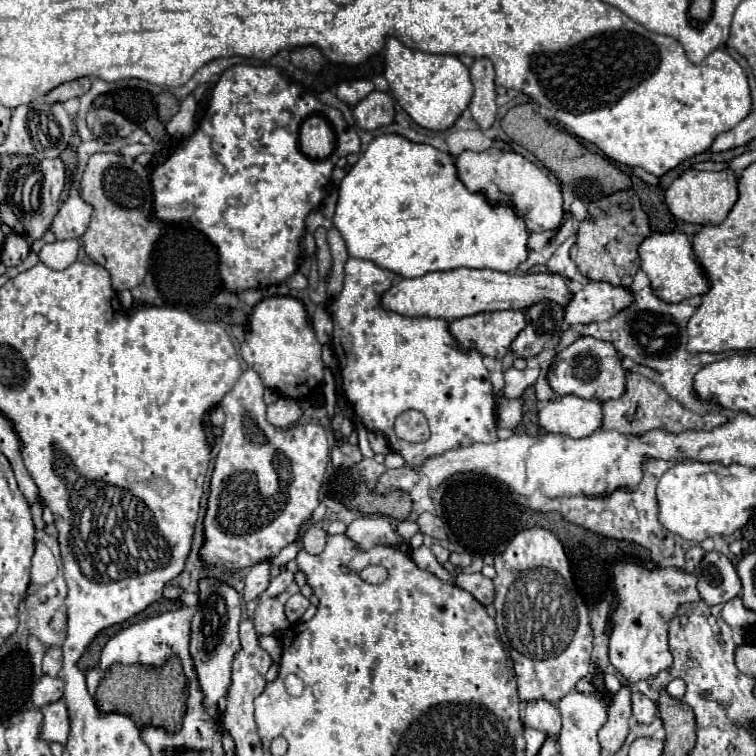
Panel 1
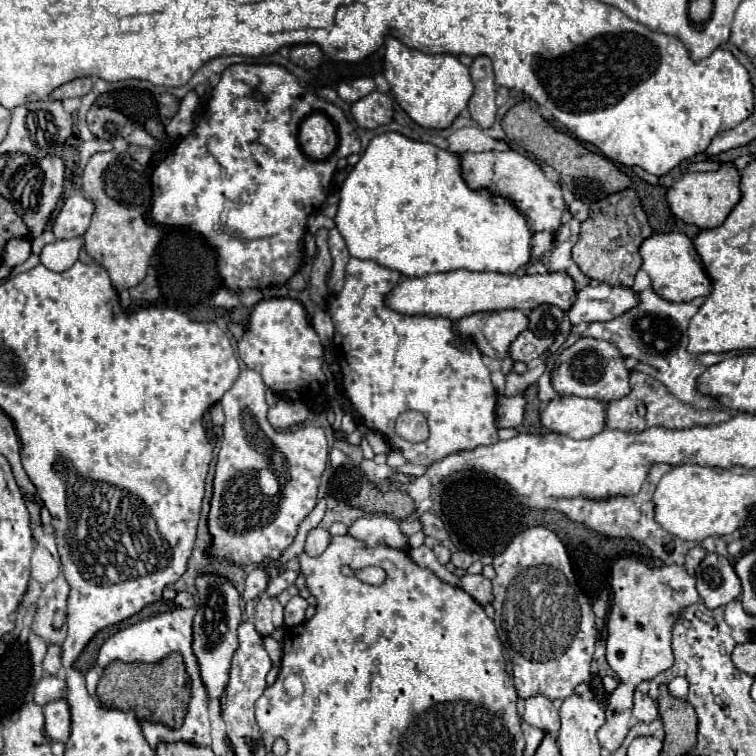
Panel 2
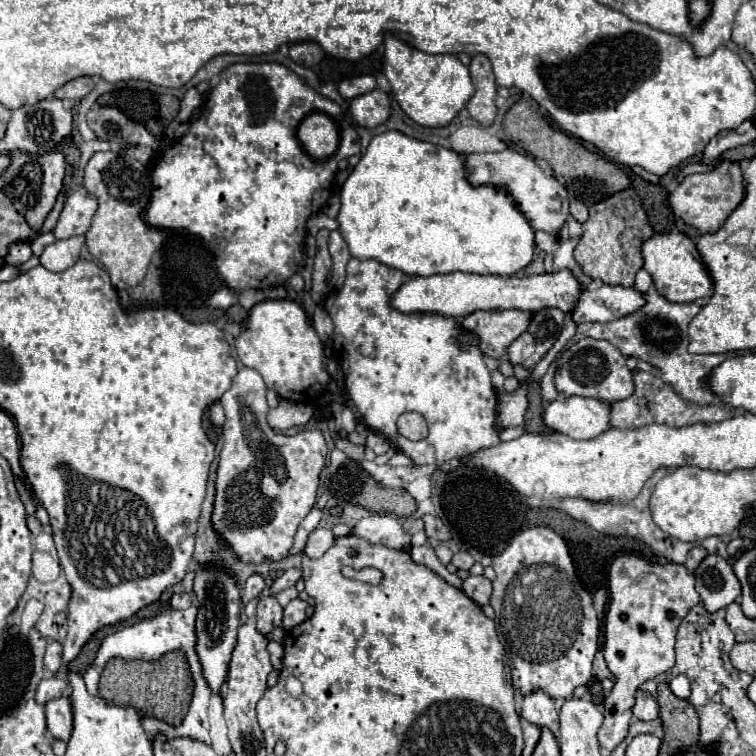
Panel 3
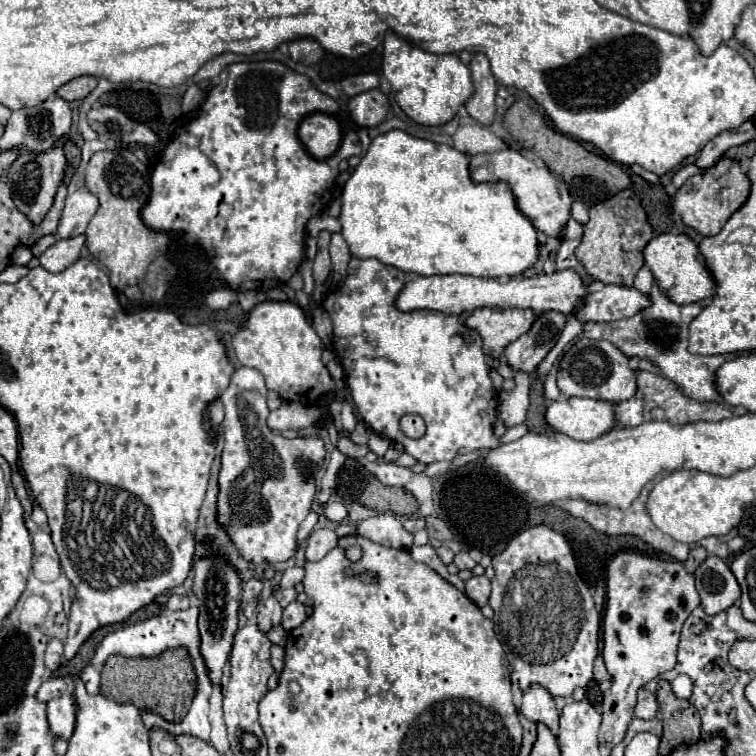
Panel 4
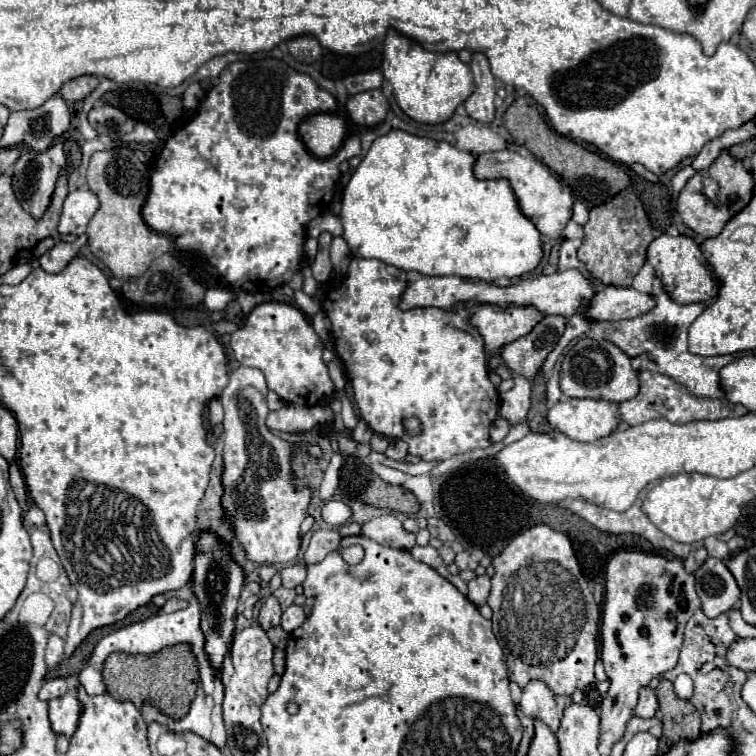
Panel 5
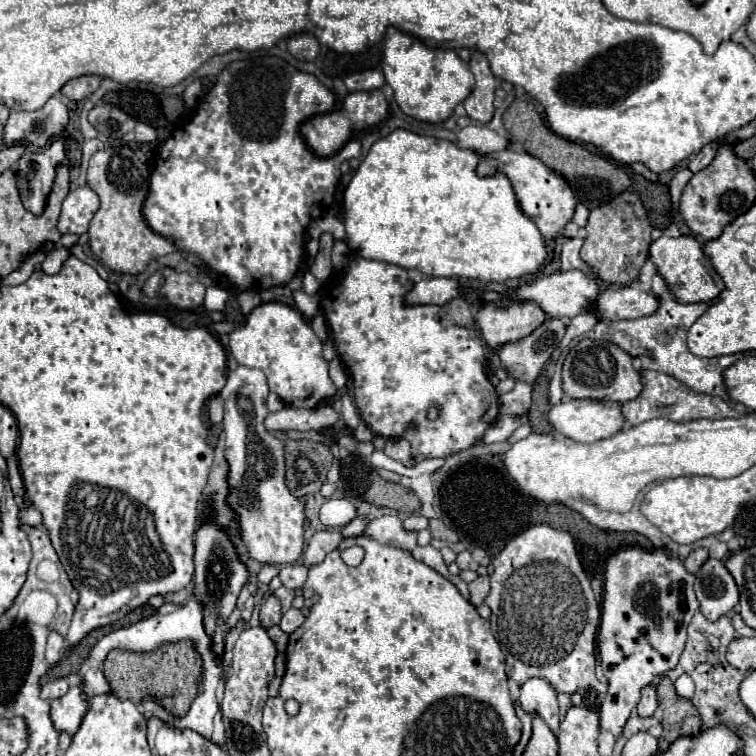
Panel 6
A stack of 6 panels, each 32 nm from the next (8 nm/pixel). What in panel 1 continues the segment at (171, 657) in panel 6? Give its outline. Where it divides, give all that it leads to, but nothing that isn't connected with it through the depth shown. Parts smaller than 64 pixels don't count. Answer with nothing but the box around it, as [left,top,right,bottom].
[96,656,186,732]

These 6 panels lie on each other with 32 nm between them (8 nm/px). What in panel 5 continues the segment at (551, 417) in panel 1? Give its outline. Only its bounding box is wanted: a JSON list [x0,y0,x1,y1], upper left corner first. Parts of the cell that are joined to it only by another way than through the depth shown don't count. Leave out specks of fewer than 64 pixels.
[548,398,620,442]

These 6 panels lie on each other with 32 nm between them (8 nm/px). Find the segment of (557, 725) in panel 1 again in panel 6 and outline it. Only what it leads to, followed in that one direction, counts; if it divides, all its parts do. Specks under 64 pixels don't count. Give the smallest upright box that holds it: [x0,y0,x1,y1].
[520,678,558,730]

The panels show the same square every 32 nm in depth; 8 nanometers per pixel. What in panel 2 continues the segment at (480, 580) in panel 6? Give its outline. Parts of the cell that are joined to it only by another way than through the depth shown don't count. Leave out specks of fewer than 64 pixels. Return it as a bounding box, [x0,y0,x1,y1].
[458,574,492,606]

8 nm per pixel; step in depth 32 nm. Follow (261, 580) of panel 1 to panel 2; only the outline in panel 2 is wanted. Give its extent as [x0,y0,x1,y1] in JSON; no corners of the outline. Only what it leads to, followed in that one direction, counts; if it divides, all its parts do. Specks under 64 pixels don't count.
[242,568,268,602]

